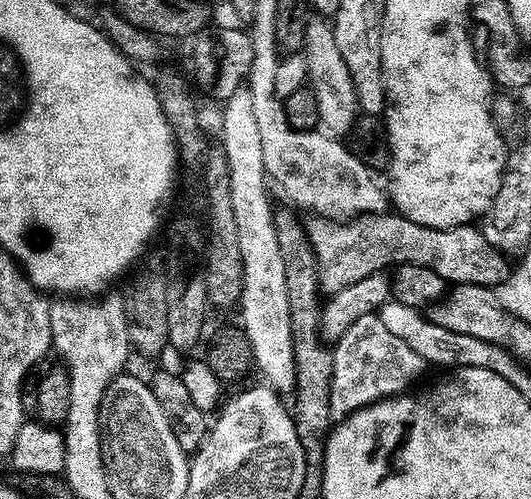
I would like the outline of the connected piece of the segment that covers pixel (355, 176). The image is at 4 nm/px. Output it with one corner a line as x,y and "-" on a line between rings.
280,105
276,108
260,108
257,114
265,174
280,185
285,195
294,204
308,210
308,213
335,223
353,220
363,213
387,212
390,200
385,188
383,186
381,188
374,179
373,170
368,168
363,158
357,152
352,153
343,140
325,138
315,129
293,129
287,121
286,112

